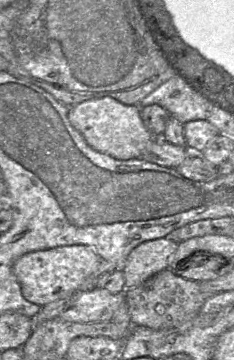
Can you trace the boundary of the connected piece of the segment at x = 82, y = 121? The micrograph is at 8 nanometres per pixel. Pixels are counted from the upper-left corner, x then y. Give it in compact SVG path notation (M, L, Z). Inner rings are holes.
M111 97L87 100L69 107L68 119L71 125L81 133L90 147L118 160L139 158L147 145L155 139L145 127L139 105L125 105Z

